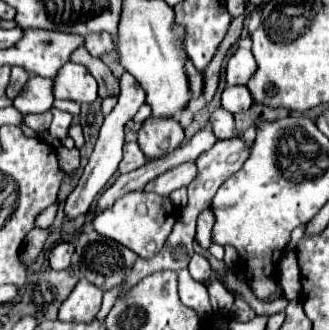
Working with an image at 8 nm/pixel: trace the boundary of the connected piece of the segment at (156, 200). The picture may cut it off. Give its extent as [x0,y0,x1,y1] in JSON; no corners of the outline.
[93,192,177,258]

